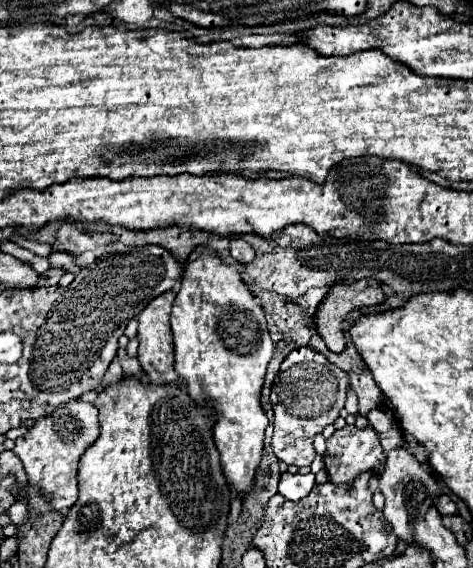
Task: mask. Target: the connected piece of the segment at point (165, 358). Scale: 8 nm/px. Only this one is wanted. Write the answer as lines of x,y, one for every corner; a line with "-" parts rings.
166,291
166,293
154,297
154,301
150,301
150,305
146,305
146,309
138,315
138,341
140,341
138,361
154,385
166,385
166,383
178,381
178,377
172,369
174,351
172,351
172,333
170,333
170,321
168,321
174,297
176,297
174,291

